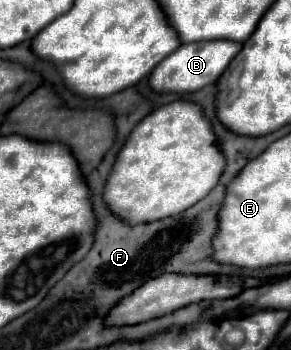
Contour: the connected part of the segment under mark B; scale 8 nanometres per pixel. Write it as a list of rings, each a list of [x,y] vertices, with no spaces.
[[[230,40],[184,44],[178,48],[178,52],[172,52],[170,56],[166,56],[166,60],[162,60],[162,64],[158,64],[158,68],[154,68],[154,72],[148,78],[148,86],[160,94],[196,92],[196,90],[200,90],[208,84],[214,84],[218,80],[222,70],[226,70],[230,60],[236,56],[238,48],[240,48],[240,44],[234,44]]]

